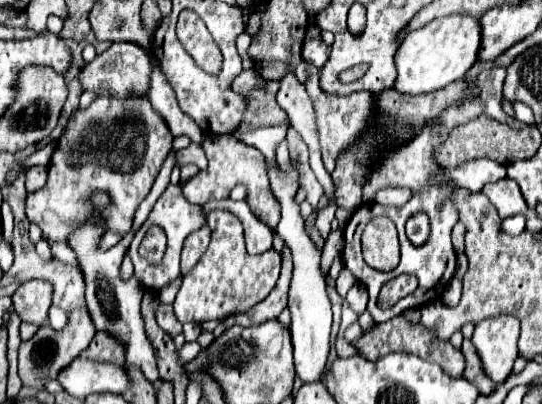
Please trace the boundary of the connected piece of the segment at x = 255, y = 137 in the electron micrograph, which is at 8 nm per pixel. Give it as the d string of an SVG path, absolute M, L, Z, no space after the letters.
M289 124L261 126L261 128L251 128L247 132L235 130L235 134L231 134L231 136L235 136L241 142L247 142L253 148L259 148L263 152L263 156L267 156L269 162L275 162L275 146L277 146L277 142L281 142L285 138L287 128L289 128Z

